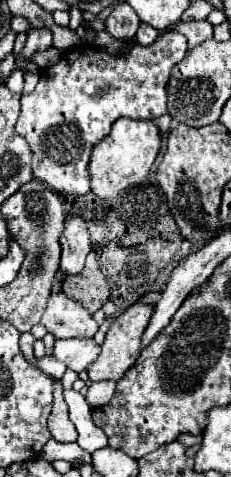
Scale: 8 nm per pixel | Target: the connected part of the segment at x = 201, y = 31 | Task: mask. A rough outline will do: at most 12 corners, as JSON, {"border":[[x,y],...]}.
{"border":[[185,21],[171,29],[187,37],[189,49],[213,37],[209,21]]}

